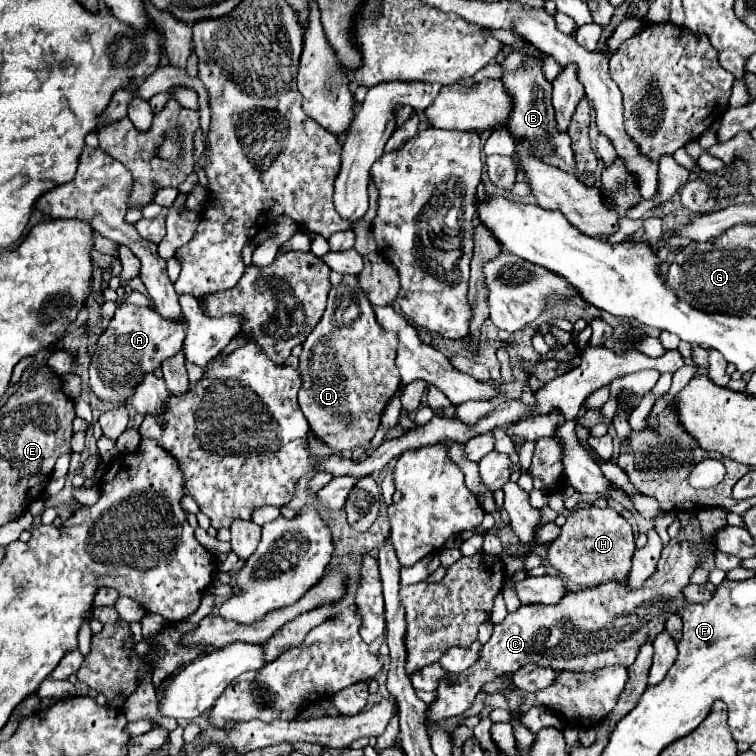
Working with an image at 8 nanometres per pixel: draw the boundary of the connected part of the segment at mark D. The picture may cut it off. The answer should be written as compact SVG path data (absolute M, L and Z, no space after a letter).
M344 277L340 285L330 289L328 305L320 323L302 343L302 355L300 355L300 367L298 367L302 375L302 387L298 391L298 403L304 417L310 423L312 433L320 437L324 443L328 443L332 449L340 449L340 451L356 449L372 441L380 425L380 415L384 407L396 395L400 387L398 369L394 365L396 345L398 343L394 333L382 333L382 327L378 325L374 317L374 309L370 301L366 301L366 295L362 293L362 289L358 289L356 277Z

